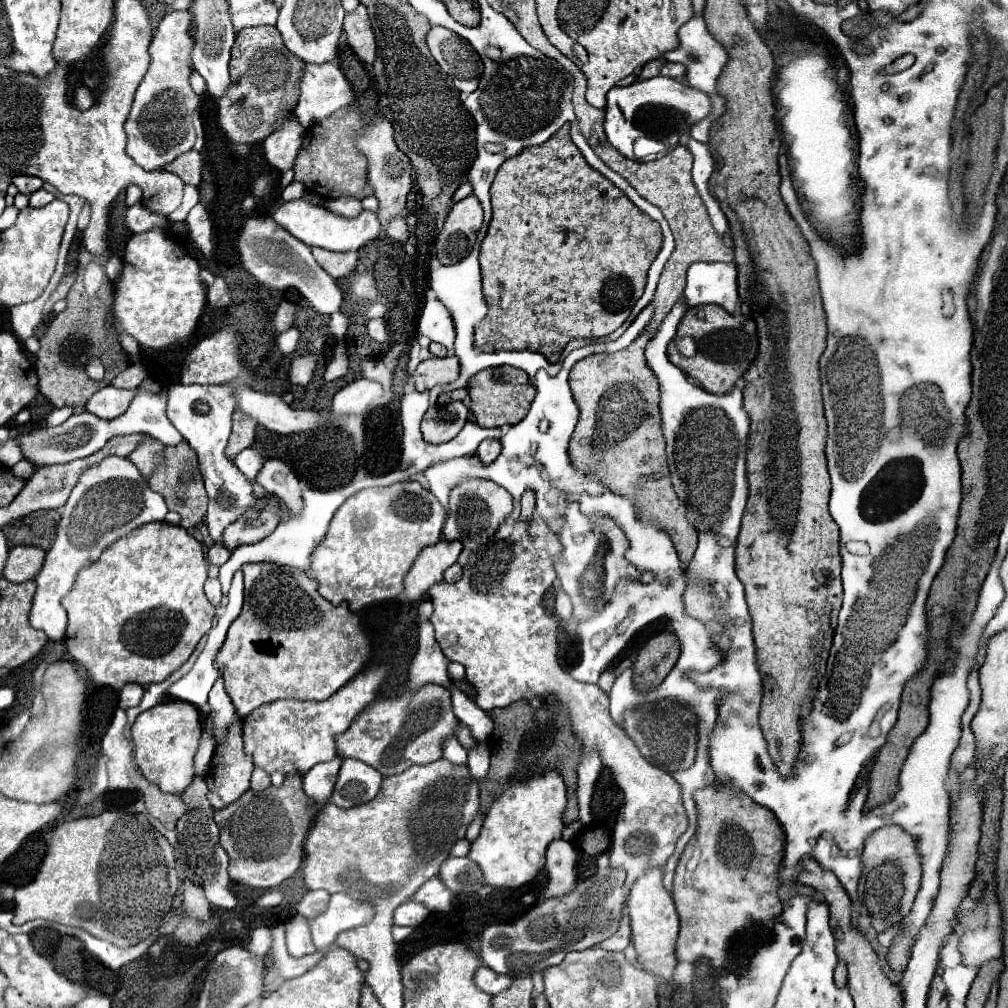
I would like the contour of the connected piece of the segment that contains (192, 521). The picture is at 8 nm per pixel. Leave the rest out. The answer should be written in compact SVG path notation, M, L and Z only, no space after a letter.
M180 442L178 446L164 448L164 460L156 466L156 470L148 476L148 484L154 492L160 492L172 512L182 516L182 528L194 528L206 514L206 490L202 482L202 474L198 468L196 452L188 446L188 442Z

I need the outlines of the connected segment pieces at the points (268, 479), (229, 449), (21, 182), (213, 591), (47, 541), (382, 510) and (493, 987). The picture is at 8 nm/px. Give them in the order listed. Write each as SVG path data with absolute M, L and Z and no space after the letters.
M266 460L264 468L258 474L258 484L262 484L268 492L280 496L280 500L290 506L294 512L300 510L302 506L302 496L300 496L300 482L296 474L292 472L290 464L284 460Z
M234 412L232 434L226 446L226 456L234 460L238 452L242 452L244 448L248 448L254 442L254 436L256 436L256 422L248 420L248 416L242 416L242 412Z
M14 176L14 184L18 186L20 194L30 196L32 192L36 192L36 190L42 188L44 180L40 180L40 178L36 178L36 176Z
M208 580L206 582L206 596L208 600L214 604L214 606L220 606L220 600L222 600L222 590L220 590L220 582L218 580Z
M56 510L34 512L22 520L22 526L6 530L8 544L10 548L18 544L28 544L28 546L38 546L42 550L48 550L56 536L58 522L60 522L60 514Z
M398 482L386 488L368 488L350 496L334 514L324 540L310 556L310 568L318 580L318 592L332 604L348 602L352 612L358 612L360 608L380 600L396 598L404 590L402 578L408 574L420 550L440 540L444 520L446 512L442 504L418 482Z
M480 966L480 968L476 970L476 976L474 976L476 986L478 986L482 992L490 994L490 996L496 996L498 992L506 990L506 988L512 984L510 980L512 980L512 978L508 978L508 976L504 976L504 974L492 972L488 966Z

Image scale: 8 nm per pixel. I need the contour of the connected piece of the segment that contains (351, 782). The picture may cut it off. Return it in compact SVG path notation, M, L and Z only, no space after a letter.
M346 758L338 772L338 780L330 800L340 808L352 808L370 802L378 794L380 784L380 772L360 760Z

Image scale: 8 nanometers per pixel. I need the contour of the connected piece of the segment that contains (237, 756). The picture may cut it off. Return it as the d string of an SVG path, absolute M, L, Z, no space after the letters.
M234 720L224 736L224 740L216 746L216 752L212 756L210 768L206 772L206 784L208 784L208 794L206 798L210 800L210 804L214 806L214 810L220 810L228 804L232 804L234 800L238 800L248 788L250 788L250 774L254 770L252 764L252 756L246 754L244 750L244 740L242 740L242 720Z

